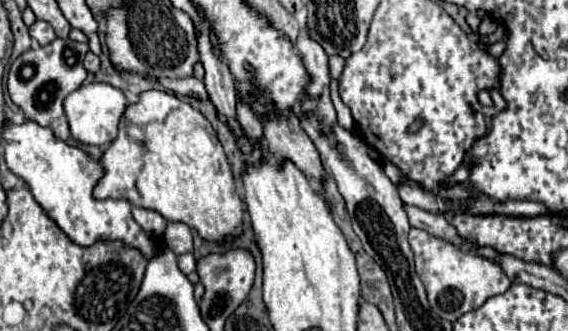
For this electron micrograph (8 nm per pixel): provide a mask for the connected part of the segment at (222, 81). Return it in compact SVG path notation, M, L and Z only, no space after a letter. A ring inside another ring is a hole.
M201 19L201 23L195 27L195 37L197 37L199 57L201 57L201 63L205 67L203 81L205 81L207 93L209 93L215 109L219 113L227 115L229 129L233 131L233 135L241 135L241 127L235 119L237 91L233 87L233 75L229 75L229 67L225 67L225 59L221 59L213 51L211 27L209 27L209 23L205 23L205 19Z

